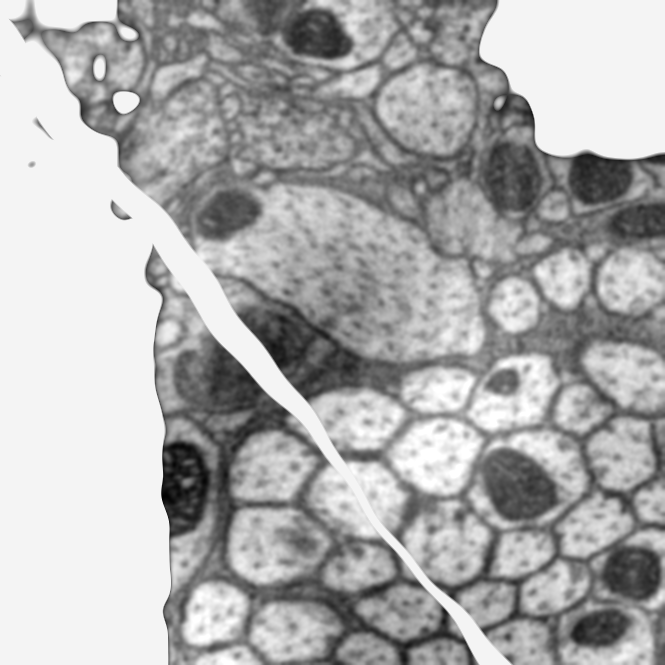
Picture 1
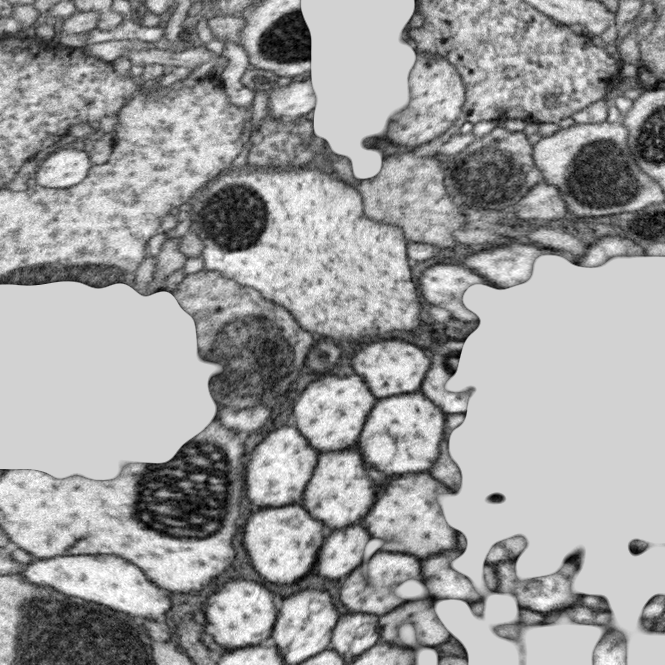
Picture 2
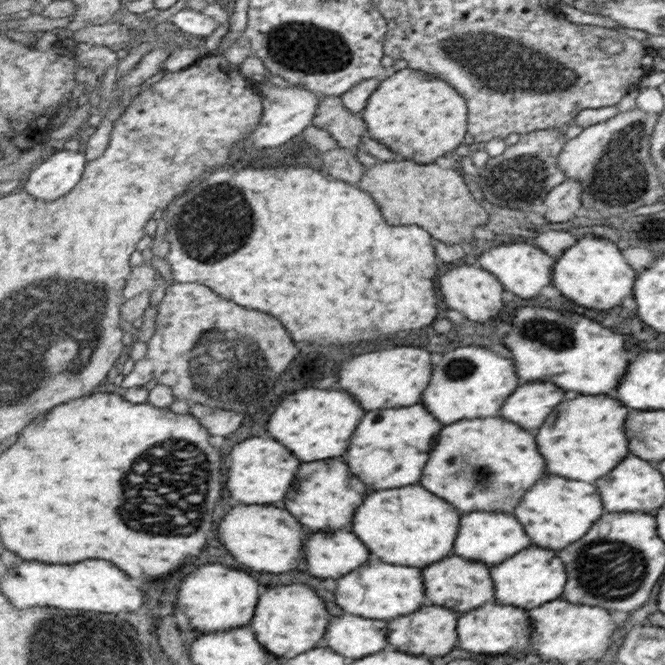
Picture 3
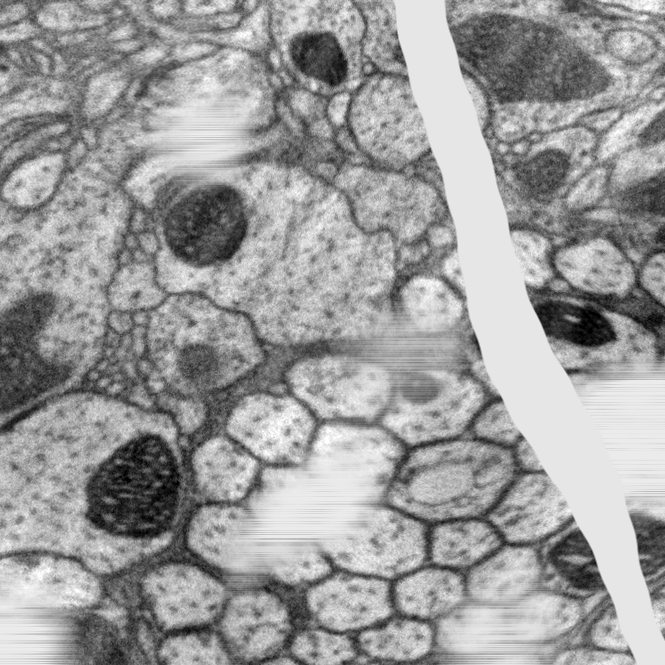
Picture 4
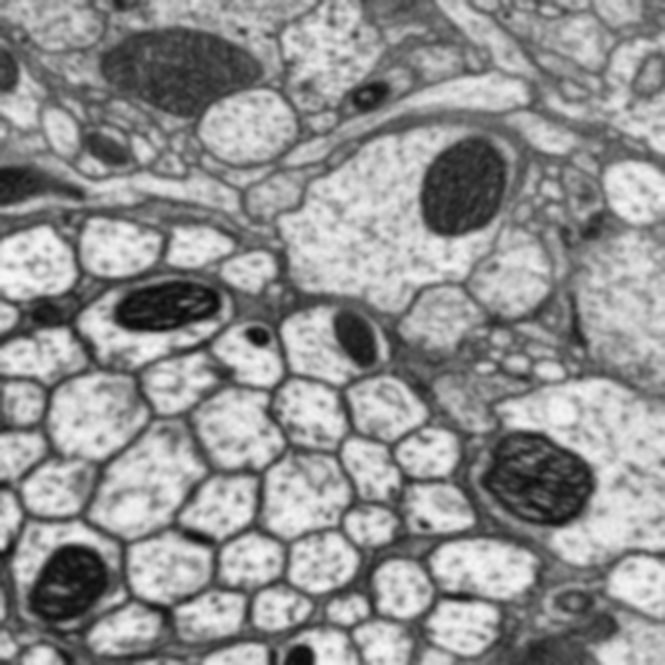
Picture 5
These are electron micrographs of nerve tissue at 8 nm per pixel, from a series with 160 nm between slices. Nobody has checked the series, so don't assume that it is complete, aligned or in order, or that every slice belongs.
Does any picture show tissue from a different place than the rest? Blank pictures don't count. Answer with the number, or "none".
none

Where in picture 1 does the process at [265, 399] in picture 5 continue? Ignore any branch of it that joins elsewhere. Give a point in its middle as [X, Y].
[530, 479]

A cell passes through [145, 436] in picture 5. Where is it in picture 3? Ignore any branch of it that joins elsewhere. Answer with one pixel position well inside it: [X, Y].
[560, 512]

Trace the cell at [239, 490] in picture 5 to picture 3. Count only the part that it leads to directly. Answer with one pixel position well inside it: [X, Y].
[492, 538]

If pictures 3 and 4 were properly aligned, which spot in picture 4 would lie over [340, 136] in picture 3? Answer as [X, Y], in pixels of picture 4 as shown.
[328, 143]

